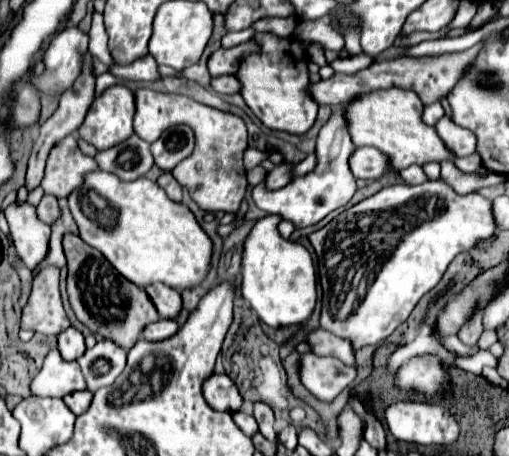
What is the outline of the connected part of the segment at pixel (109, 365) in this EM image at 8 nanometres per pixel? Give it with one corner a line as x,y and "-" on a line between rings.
102,339
82,357
78,357
78,365
82,367
88,391
96,393
100,387
112,385
114,379
124,371
126,349
114,345
110,339

